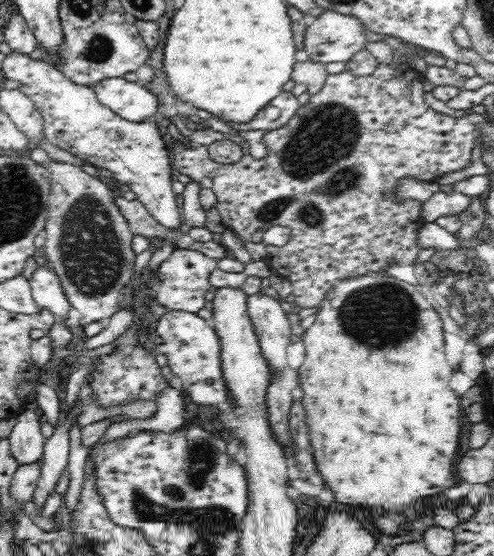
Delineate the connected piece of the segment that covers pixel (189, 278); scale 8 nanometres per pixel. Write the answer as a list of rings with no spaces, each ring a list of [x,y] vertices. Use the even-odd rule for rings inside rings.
[[[177,248],[173,250],[169,258],[159,266],[161,271],[161,285],[157,288],[159,302],[170,311],[187,311],[197,314],[204,309],[208,303],[207,291],[211,287],[209,277],[211,272],[217,269],[216,258],[195,251],[195,249]]]

